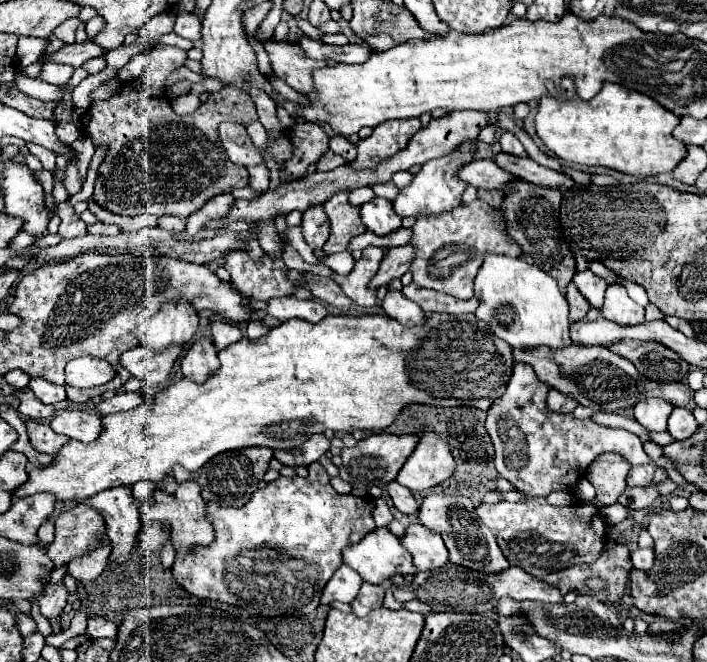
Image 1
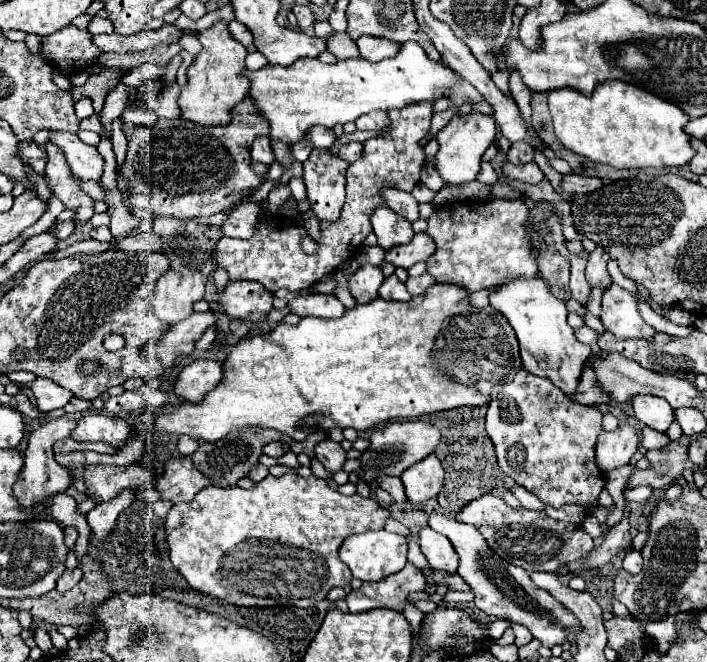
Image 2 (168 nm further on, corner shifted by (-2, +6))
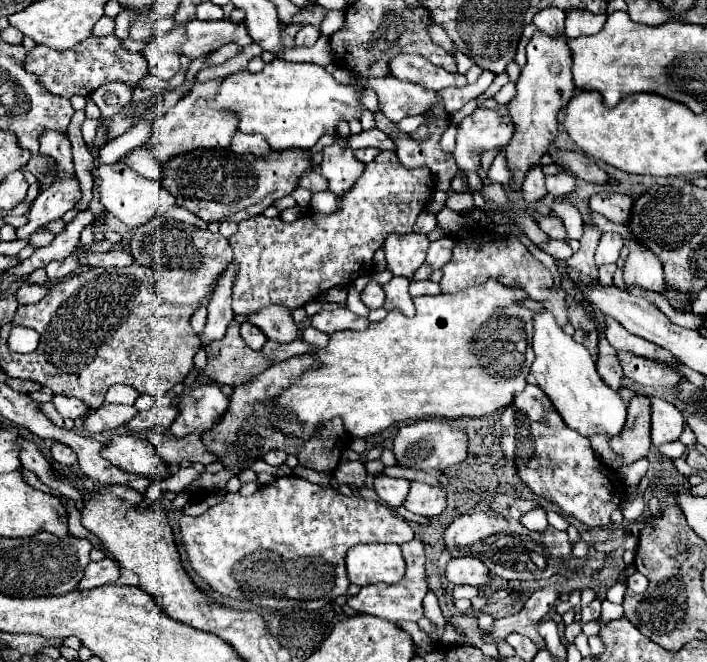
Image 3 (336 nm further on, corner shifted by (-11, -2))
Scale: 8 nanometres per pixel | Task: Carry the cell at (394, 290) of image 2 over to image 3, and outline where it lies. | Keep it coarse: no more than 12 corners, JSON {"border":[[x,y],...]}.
{"border":[[392,277],[384,285],[384,309],[396,309],[406,317],[414,315],[408,293],[410,281]]}

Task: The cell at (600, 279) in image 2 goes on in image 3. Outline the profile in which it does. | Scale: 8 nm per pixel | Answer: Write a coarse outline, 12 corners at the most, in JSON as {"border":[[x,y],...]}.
{"border":[[602,233],[596,265],[616,263],[624,245],[622,235]]}

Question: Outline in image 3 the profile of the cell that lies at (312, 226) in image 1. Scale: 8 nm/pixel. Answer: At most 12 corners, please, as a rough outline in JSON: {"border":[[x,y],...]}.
{"border":[[336,135],[324,147],[320,173],[342,197],[356,183],[364,163]]}

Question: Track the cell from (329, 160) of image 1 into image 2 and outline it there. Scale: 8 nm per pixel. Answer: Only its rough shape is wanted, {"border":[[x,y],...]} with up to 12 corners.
{"border":[[349,143],[341,147],[339,157],[353,163],[359,159],[363,145]]}

